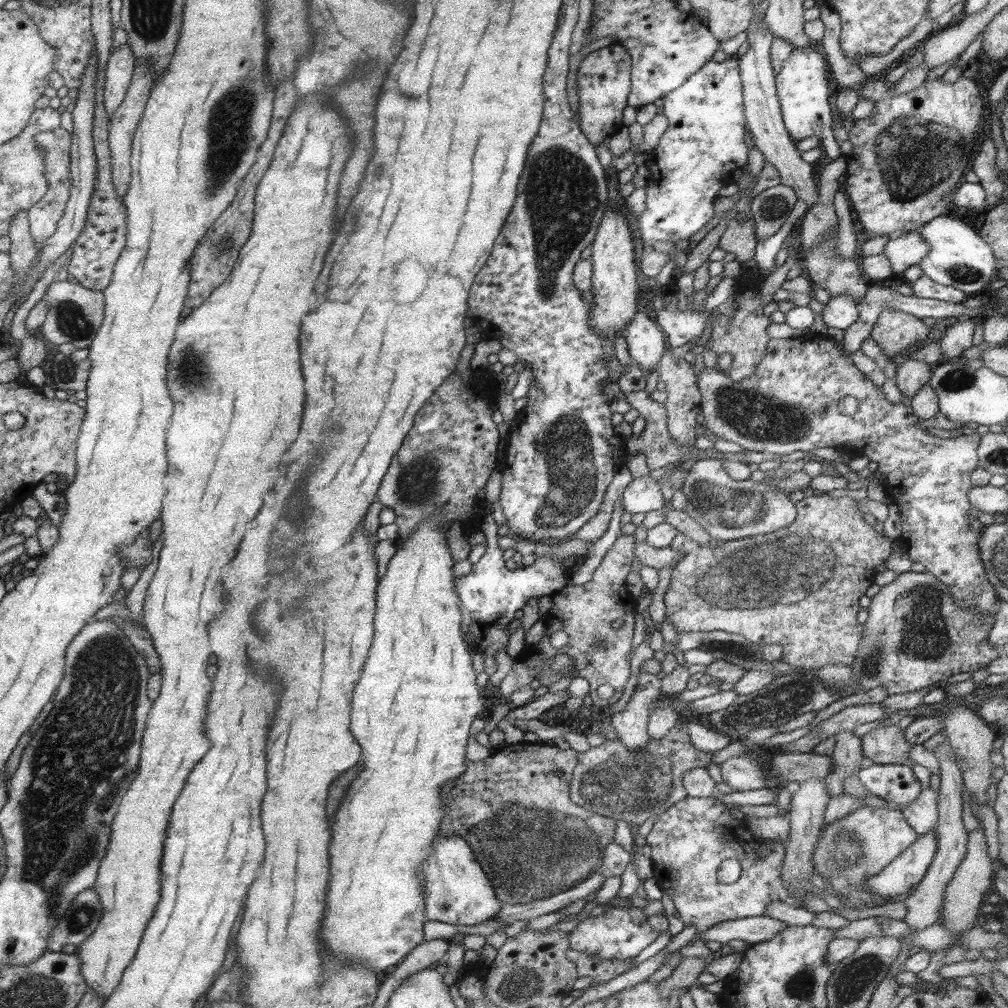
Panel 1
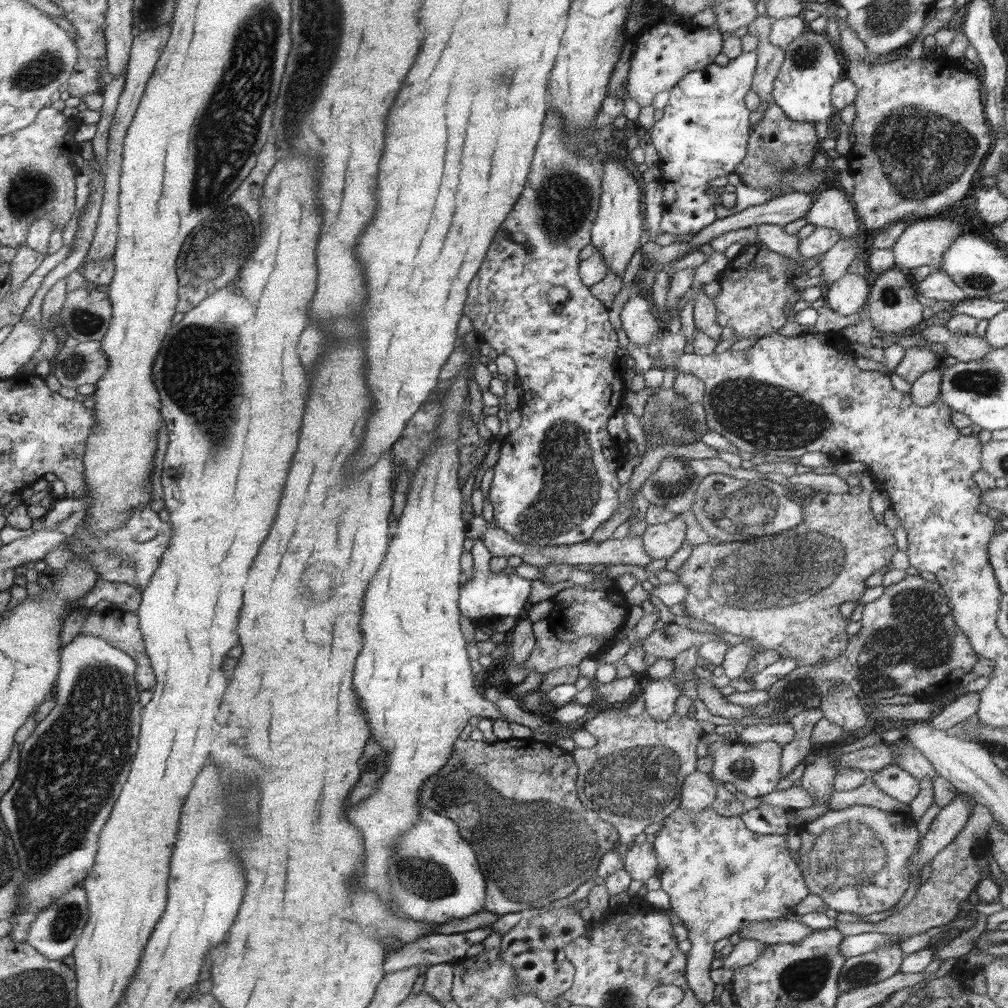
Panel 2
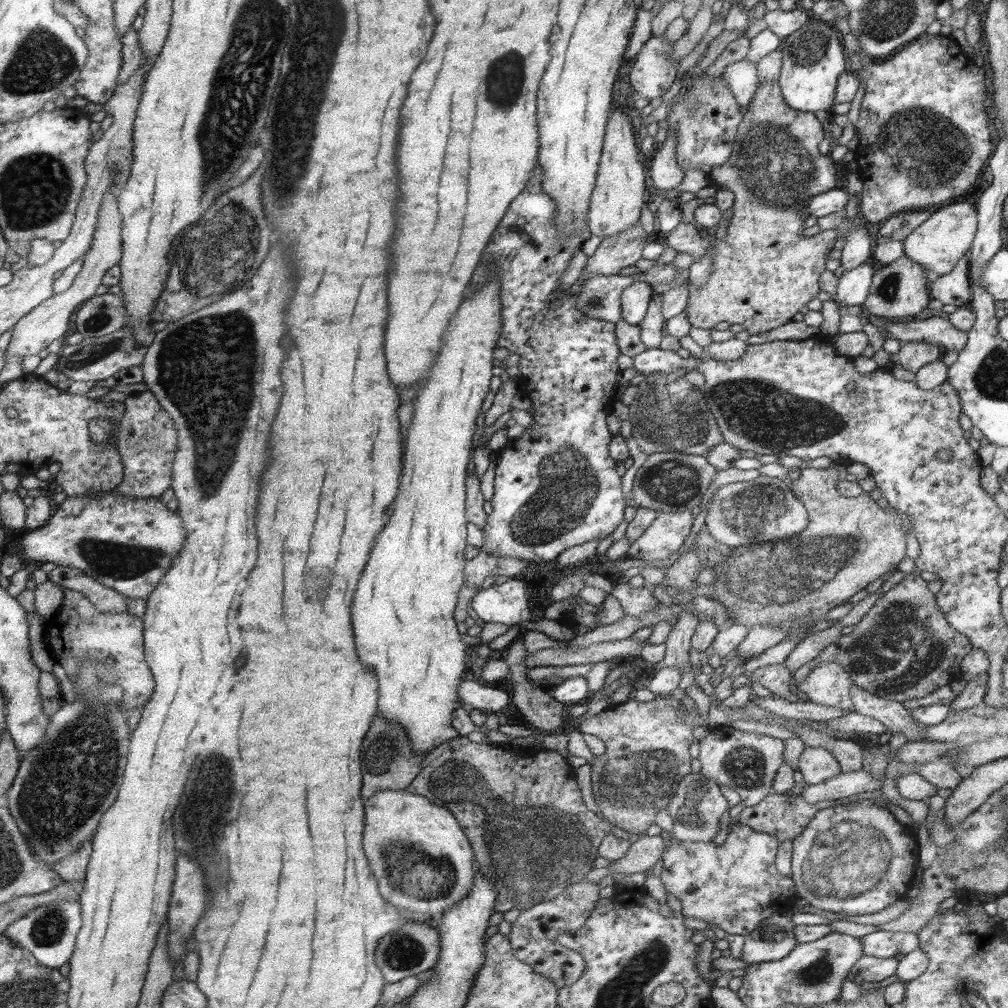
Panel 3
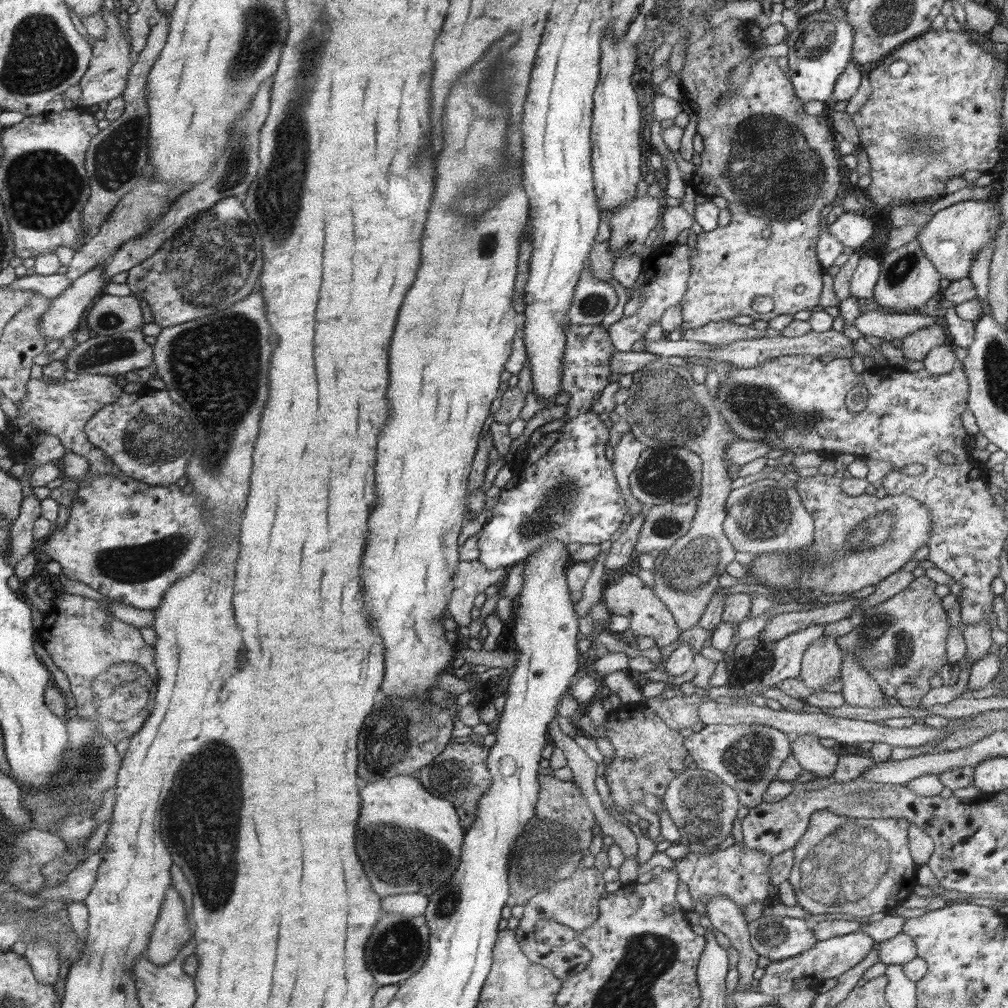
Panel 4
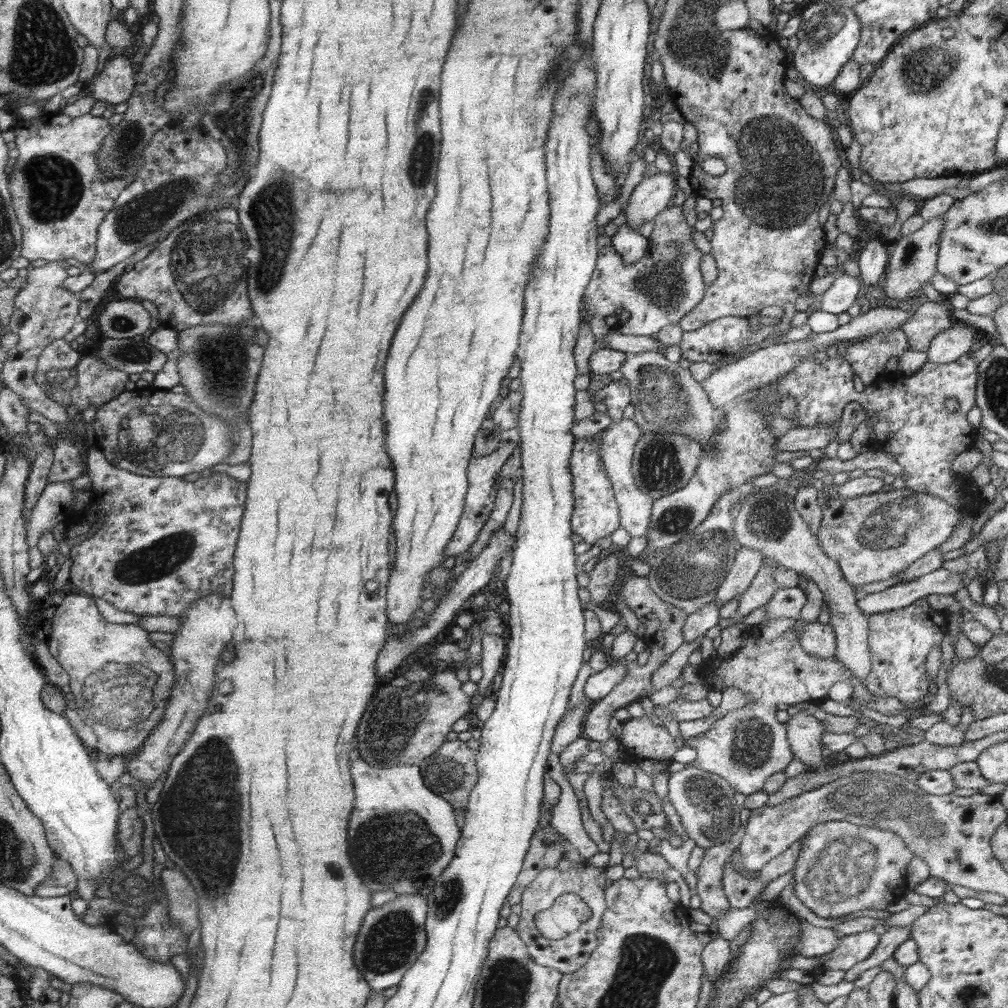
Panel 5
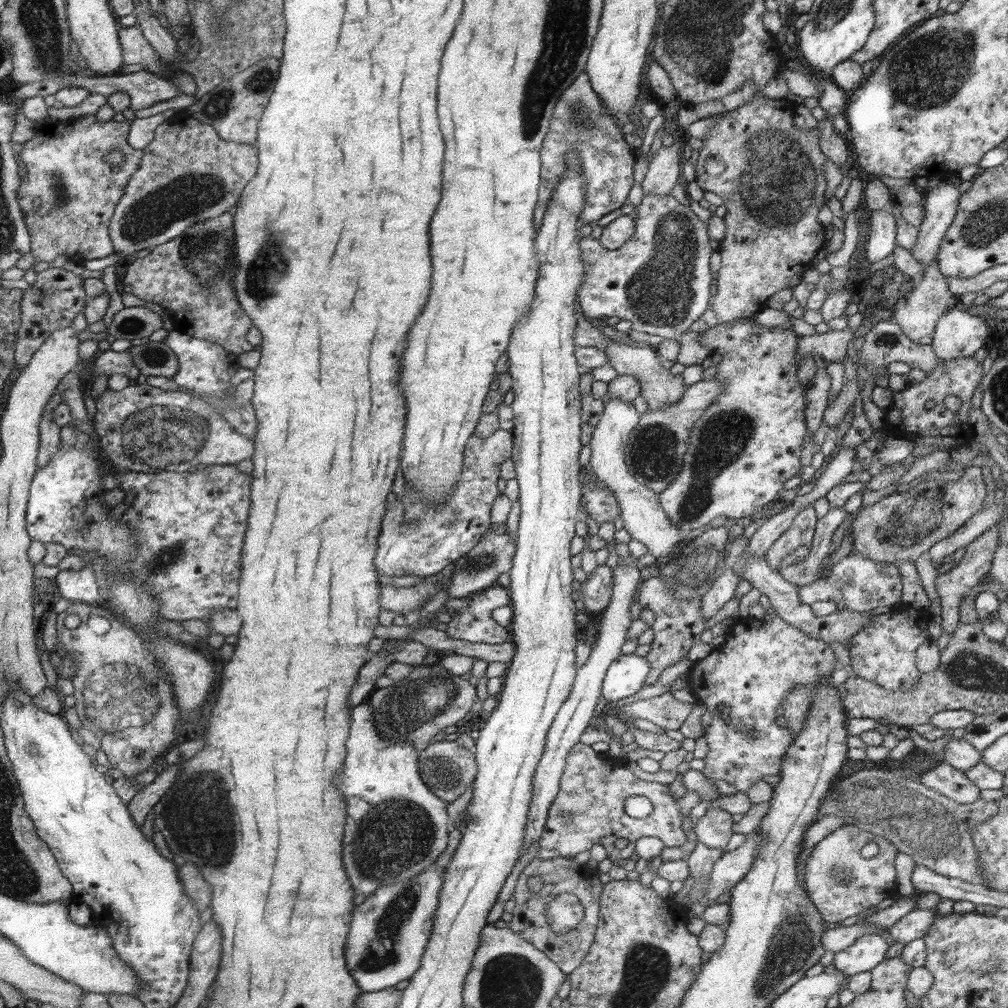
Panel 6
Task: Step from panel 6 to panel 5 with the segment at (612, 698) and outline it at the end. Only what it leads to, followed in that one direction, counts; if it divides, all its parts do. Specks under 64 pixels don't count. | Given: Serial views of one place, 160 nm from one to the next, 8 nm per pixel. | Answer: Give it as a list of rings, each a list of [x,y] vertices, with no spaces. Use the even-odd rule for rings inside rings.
[[[625,662],[609,663],[602,671],[593,672],[584,686],[584,695],[592,702],[605,698],[614,687],[625,677],[627,671]]]

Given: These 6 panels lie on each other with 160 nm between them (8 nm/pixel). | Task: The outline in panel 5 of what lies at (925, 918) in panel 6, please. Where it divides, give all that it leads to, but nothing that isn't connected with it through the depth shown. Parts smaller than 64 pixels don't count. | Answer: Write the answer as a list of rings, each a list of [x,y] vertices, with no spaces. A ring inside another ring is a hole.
[[[911,924],[908,926],[893,926],[889,928],[884,934],[881,934],[880,942],[876,945],[874,952],[866,961],[860,961],[858,965],[854,965],[850,970],[846,971],[844,981],[852,982],[856,980],[864,970],[868,970],[874,966],[881,966],[881,964],[889,958],[893,958],[893,952],[903,942],[910,939]]]

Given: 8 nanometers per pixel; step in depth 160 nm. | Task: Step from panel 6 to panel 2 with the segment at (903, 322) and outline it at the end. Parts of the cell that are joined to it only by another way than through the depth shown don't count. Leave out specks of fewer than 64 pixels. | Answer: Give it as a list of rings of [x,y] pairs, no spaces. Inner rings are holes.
[[[914,347],[904,350],[904,358],[896,366],[895,374],[912,384],[920,375],[929,371],[940,370],[943,358],[928,347]]]

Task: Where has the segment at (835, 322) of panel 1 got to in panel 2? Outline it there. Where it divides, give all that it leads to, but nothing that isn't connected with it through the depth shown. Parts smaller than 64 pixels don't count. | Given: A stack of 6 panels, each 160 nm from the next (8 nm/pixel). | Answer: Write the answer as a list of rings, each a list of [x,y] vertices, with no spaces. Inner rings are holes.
[[[847,273],[824,291],[827,307],[842,316],[852,316],[864,310],[870,287],[864,276]]]

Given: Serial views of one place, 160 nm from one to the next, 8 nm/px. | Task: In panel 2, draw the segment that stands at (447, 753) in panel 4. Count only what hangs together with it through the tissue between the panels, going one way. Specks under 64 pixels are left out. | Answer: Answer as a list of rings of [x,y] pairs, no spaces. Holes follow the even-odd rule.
[[[534,736],[494,743],[460,739],[450,761],[425,782],[421,788],[422,806],[454,819],[459,824],[460,835],[471,843],[478,855],[487,879],[486,910],[500,916],[510,912],[527,914],[576,894],[577,887],[599,876],[597,870],[602,856],[616,849],[614,843],[619,840],[619,832],[592,807],[580,802],[579,772],[574,755]],[[520,820],[530,824],[526,826],[528,830],[524,830],[528,834],[520,834]]]

